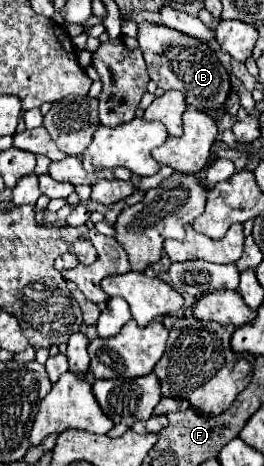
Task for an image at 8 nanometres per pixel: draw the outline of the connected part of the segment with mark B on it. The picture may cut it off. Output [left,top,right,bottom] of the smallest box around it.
[136,21,232,111]

